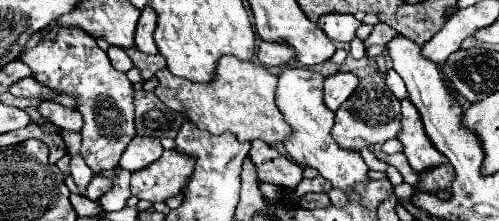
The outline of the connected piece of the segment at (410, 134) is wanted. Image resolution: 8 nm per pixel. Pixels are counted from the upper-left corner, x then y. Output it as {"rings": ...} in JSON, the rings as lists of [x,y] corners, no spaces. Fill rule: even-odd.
{"rings":[[[402,100],[402,132],[396,136],[404,146],[404,156],[408,158],[408,164],[414,172],[426,172],[438,166],[448,164],[448,160],[434,150],[430,140],[426,138],[424,126],[420,122],[420,114],[412,106],[412,102]]]}

